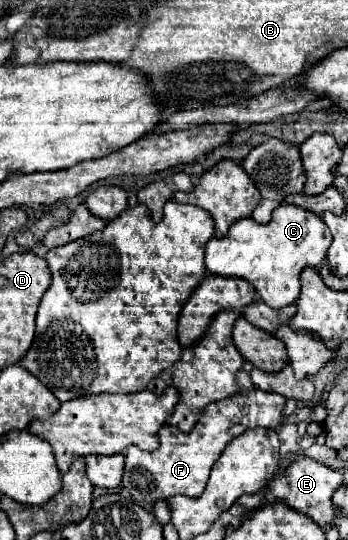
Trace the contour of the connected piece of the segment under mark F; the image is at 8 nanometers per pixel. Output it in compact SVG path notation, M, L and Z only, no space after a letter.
M244 369L236 373L236 383L238 383L238 391L234 395L204 407L200 421L192 427L190 433L182 433L176 427L164 425L158 431L160 445L156 451L142 451L134 445L126 449L126 467L124 467L122 485L130 491L130 495L138 503L152 505L156 499L168 499L174 495L186 495L186 497L202 495L210 477L210 469L230 439L234 439L246 429L254 429L254 427L278 429L282 425L284 421L282 413L286 405L284 395L258 389L252 383L250 373L246 373Z

